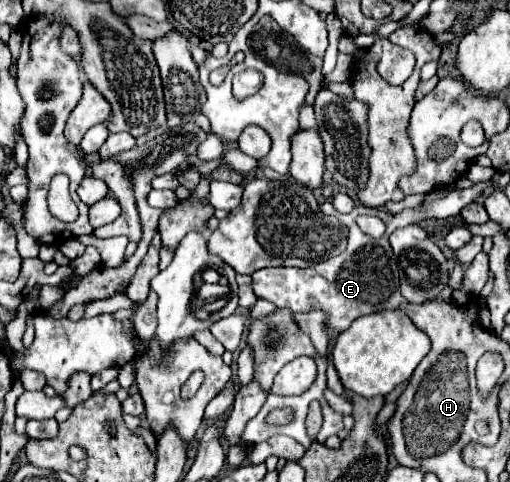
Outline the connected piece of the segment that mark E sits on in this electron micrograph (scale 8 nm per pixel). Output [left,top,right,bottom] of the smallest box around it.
[252,182,492,332]

